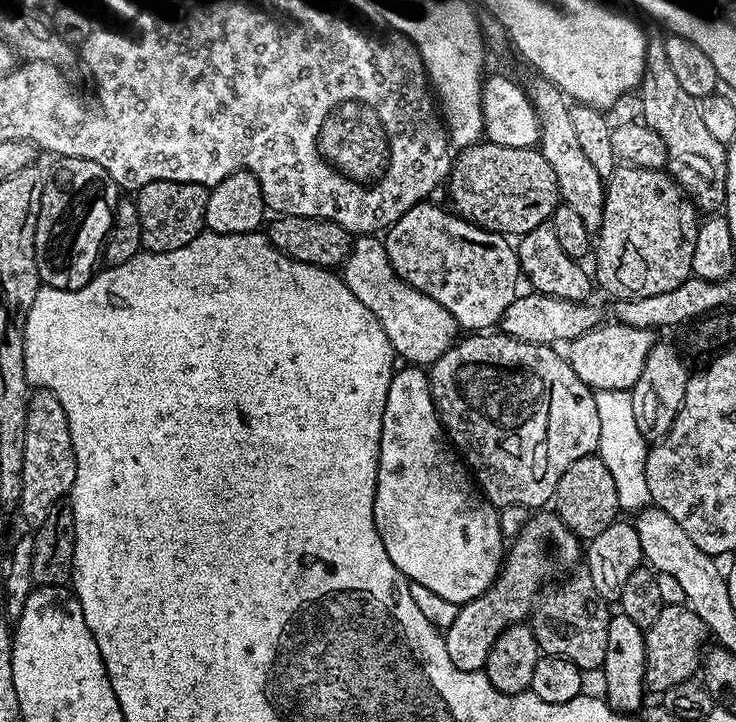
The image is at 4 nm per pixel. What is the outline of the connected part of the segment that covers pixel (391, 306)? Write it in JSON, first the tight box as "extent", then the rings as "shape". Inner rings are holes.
{"extent":[346,235,469,366],"shape":[[[379,235],[368,236],[357,243],[356,252],[346,269],[346,279],[354,294],[358,294],[358,298],[370,306],[374,318],[378,318],[378,326],[382,326],[382,334],[386,334],[390,342],[393,357],[403,363],[425,366],[436,364],[438,358],[463,343],[469,335],[469,325],[462,323],[440,302],[434,302],[430,294],[422,294],[418,286],[406,282],[406,278],[398,274]]]}

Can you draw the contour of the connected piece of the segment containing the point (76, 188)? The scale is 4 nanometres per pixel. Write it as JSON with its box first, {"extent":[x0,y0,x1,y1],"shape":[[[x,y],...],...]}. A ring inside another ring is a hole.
{"extent":[32,155,118,288],"shape":[[[53,155],[40,172],[32,253],[37,277],[49,288],[78,286],[94,268],[98,245],[118,203],[118,185],[94,158]]]}

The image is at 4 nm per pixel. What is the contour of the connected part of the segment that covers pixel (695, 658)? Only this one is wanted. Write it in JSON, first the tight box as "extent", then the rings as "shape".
{"extent":[648,602,713,694],"shape":[[[690,602],[680,605],[663,604],[650,623],[648,629],[648,686],[663,694],[668,688],[682,682],[690,682],[703,677],[706,672],[704,651],[708,639],[713,639],[712,627],[698,614]]]}

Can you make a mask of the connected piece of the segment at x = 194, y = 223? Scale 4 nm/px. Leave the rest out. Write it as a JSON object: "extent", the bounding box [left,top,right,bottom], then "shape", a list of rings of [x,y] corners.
{"extent":[128,178,204,253],"shape":[[[146,178],[131,185],[132,198],[128,200],[136,226],[136,246],[141,253],[165,252],[182,246],[190,234],[194,234],[204,224],[204,188],[189,180],[167,180],[166,178]]]}

